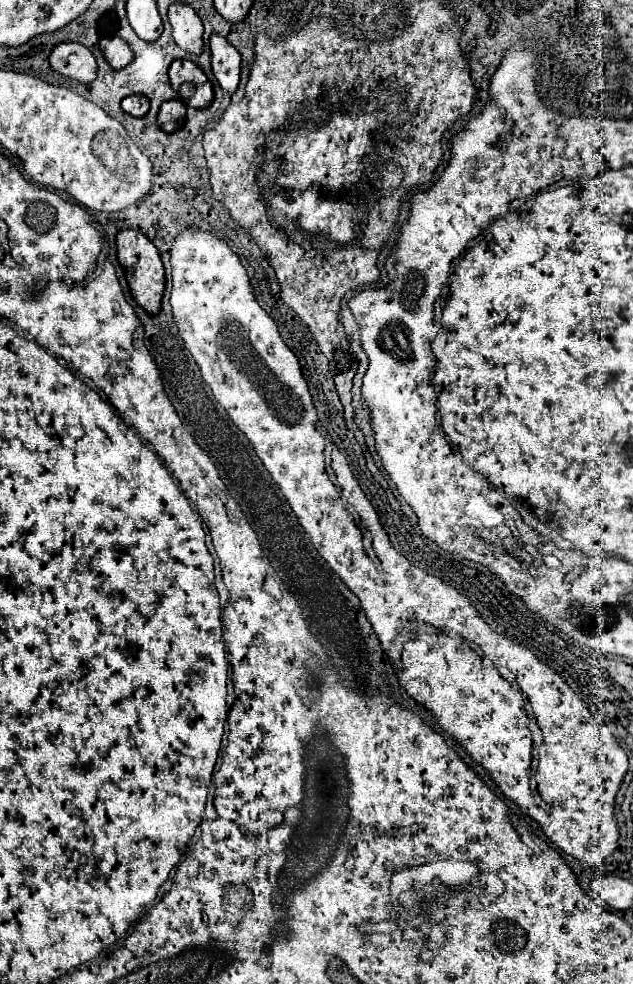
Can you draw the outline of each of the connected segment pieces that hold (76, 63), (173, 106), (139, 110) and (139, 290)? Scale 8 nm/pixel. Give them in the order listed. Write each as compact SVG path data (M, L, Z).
M66 41L62 45L56 45L50 53L50 65L56 73L82 83L90 83L96 79L96 59L90 49L80 43Z
M180 99L166 101L158 111L158 125L162 131L168 133L180 129L184 125L184 119L186 119L186 105Z
M130 95L122 101L122 109L134 117L142 117L148 113L150 109L150 101L144 95Z
M122 229L116 235L116 247L118 247L120 265L132 269L132 275L126 275L126 279L128 279L130 293L132 293L134 301L138 305L142 305L148 313L158 313L160 301L162 301L162 295L164 295L166 277L164 277L164 265L162 265L162 259L160 259L156 245L144 233L140 233L136 229Z

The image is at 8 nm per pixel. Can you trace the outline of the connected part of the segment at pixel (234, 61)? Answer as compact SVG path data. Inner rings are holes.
M210 35L212 51L212 71L220 87L228 93L234 93L240 83L240 53L220 35Z

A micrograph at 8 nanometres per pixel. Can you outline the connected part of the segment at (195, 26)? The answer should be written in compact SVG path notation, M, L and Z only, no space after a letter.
M172 3L168 9L168 19L172 25L172 37L178 47L188 53L198 55L202 51L202 21L196 11L186 3Z

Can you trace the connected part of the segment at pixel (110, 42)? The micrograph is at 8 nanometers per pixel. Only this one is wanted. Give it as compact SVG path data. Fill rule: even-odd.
M120 37L102 39L102 41L98 43L98 47L100 47L100 51L104 53L106 61L112 65L112 69L122 69L122 67L126 67L126 65L132 61L132 57L134 57L134 53L132 53L132 49L128 47L128 43L126 43L124 39L120 39Z

